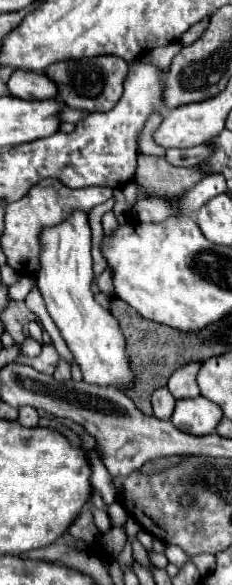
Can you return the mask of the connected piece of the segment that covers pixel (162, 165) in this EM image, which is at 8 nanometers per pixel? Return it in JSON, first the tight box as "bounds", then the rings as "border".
{"bounds":[135,155,205,197],"border":[[[139,155],[135,181],[149,197],[175,197],[181,195],[181,191],[187,187],[193,187],[203,177],[205,173],[197,167],[173,167],[165,161],[165,157]]]}

